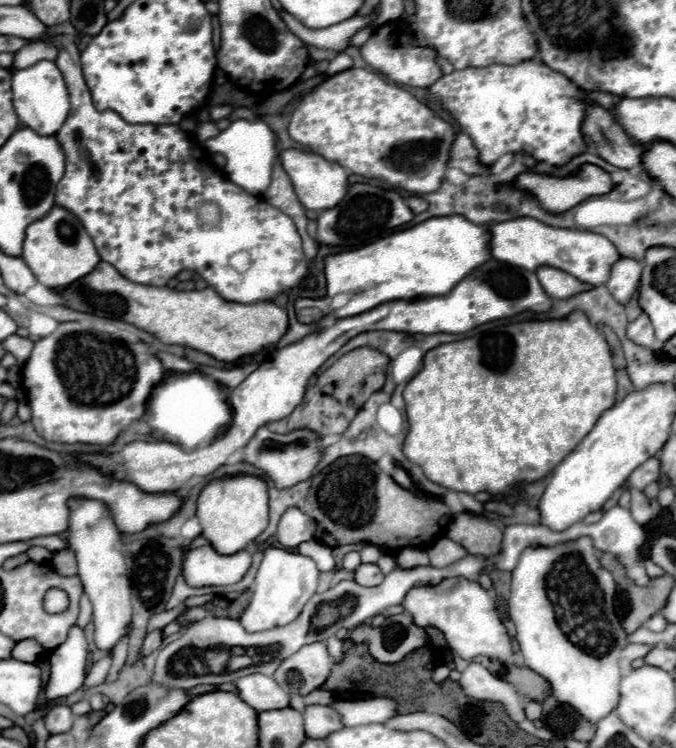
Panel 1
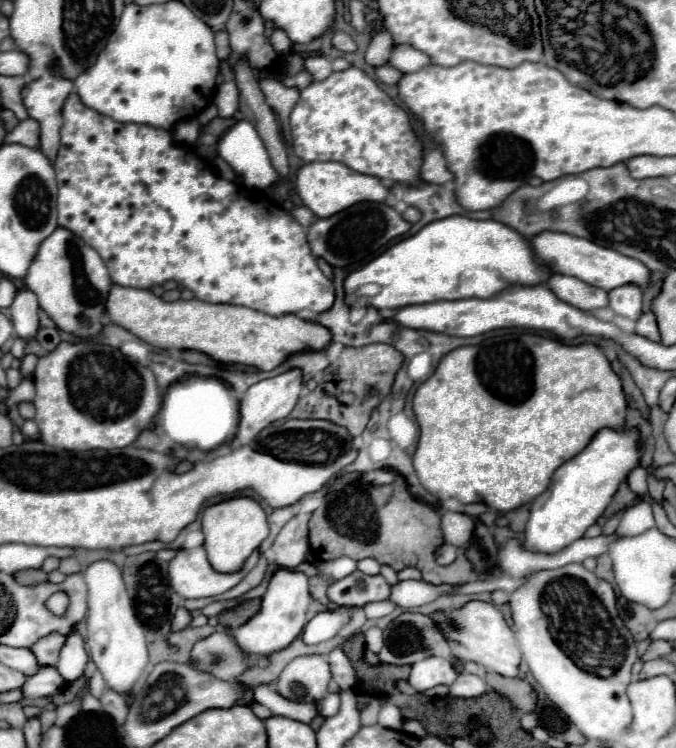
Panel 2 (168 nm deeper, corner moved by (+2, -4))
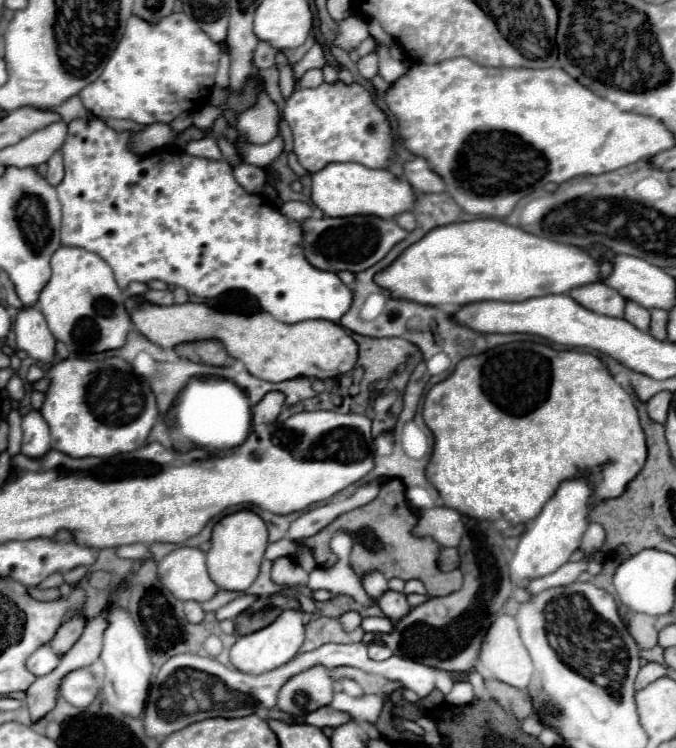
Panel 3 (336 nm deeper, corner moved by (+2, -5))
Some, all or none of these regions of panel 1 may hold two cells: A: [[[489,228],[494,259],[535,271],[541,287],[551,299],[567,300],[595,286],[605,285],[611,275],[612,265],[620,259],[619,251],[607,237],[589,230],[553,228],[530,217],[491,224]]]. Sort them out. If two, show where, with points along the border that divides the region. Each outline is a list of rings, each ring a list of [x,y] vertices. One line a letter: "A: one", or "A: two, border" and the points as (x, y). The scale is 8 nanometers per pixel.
A: two, border (534, 270), (540, 266), (558, 267), (594, 286)

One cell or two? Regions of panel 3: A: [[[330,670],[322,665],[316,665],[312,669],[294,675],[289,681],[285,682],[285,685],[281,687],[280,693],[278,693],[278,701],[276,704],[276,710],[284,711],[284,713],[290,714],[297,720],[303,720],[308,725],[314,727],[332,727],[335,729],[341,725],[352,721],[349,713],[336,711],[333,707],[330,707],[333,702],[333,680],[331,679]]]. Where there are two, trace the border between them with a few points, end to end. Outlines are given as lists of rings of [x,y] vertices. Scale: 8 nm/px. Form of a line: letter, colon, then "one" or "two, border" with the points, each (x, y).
A: two, border (329, 706), (325, 705), (309, 712), (302, 719)

